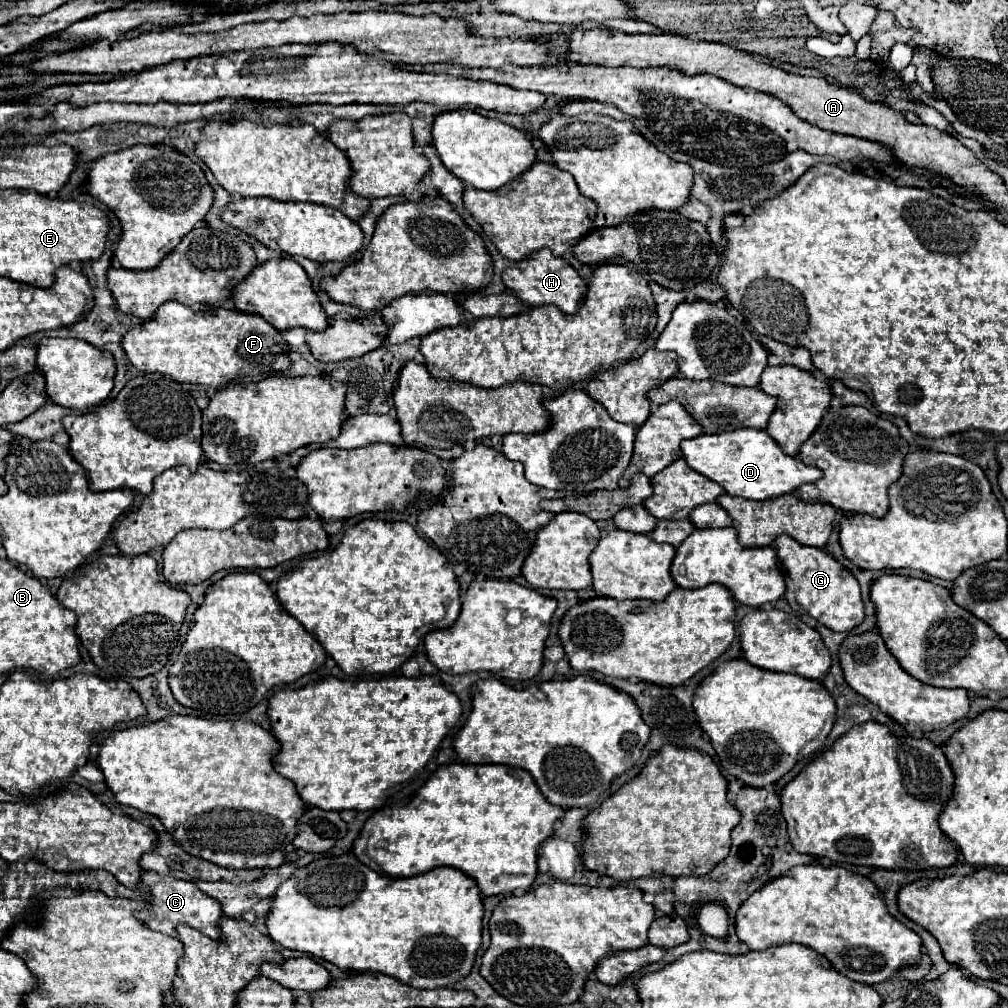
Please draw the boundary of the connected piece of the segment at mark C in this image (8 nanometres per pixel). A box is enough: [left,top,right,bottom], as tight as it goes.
[136,871,224,939]

